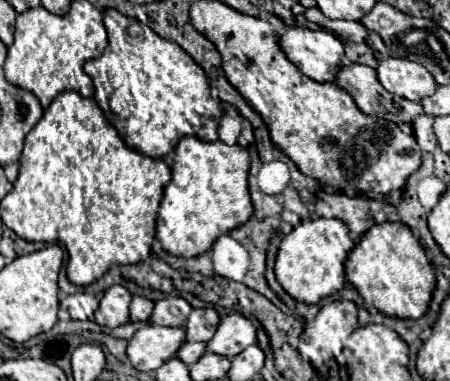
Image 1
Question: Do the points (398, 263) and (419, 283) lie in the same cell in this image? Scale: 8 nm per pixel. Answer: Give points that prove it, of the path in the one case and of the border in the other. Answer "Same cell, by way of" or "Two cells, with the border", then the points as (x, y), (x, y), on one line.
Same cell, by way of (407, 277)

